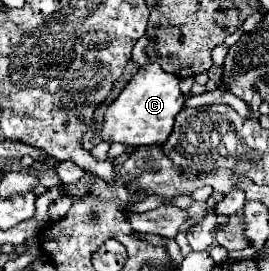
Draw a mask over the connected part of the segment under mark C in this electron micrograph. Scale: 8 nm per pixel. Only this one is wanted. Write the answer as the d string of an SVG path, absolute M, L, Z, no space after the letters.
M156 62L146 64L128 82L122 94L108 106L100 136L106 142L120 142L130 148L162 144L172 132L174 118L182 108L184 108L184 94L178 88L178 76L164 72Z

